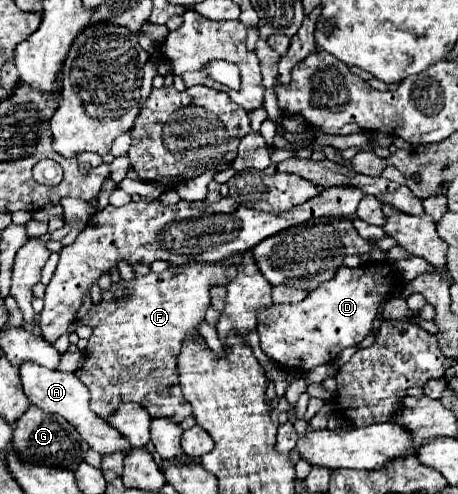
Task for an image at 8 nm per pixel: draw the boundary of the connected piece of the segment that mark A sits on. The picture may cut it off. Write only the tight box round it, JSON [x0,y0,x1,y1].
[20,364,132,454]

